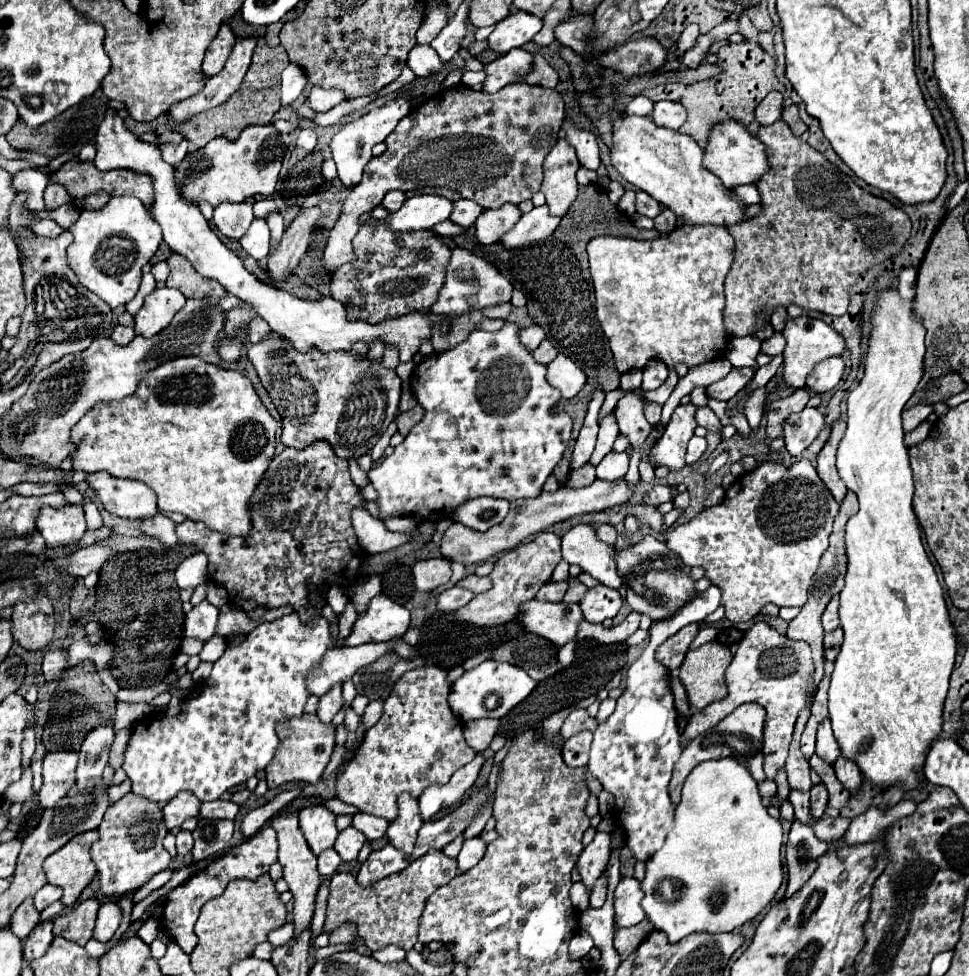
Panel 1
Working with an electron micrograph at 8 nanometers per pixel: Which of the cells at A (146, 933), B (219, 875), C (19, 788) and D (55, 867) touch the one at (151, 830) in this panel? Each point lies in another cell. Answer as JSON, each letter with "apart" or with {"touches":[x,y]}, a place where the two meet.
{"A":"apart","B":"apart","C":"apart","D":{"touches":[90,852]}}

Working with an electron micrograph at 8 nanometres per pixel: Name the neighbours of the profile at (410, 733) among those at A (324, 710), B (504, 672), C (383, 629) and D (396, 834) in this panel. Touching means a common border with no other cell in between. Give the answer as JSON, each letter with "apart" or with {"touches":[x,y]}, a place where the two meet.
{"A":"apart","B":{"touches":[451,708]},"C":"apart","D":{"touches":[396,802]}}

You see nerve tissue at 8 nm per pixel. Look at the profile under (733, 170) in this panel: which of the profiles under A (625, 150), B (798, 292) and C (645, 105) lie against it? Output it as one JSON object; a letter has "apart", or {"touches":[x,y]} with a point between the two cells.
{"A":{"touches":[711,172]},"B":{"touches":[766,155]},"C":"apart"}

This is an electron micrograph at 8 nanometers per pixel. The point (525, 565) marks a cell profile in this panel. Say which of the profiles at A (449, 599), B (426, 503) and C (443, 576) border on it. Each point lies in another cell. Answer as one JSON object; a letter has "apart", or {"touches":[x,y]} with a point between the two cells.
{"A":{"touches":[464,604]},"B":"apart","C":"apart"}

